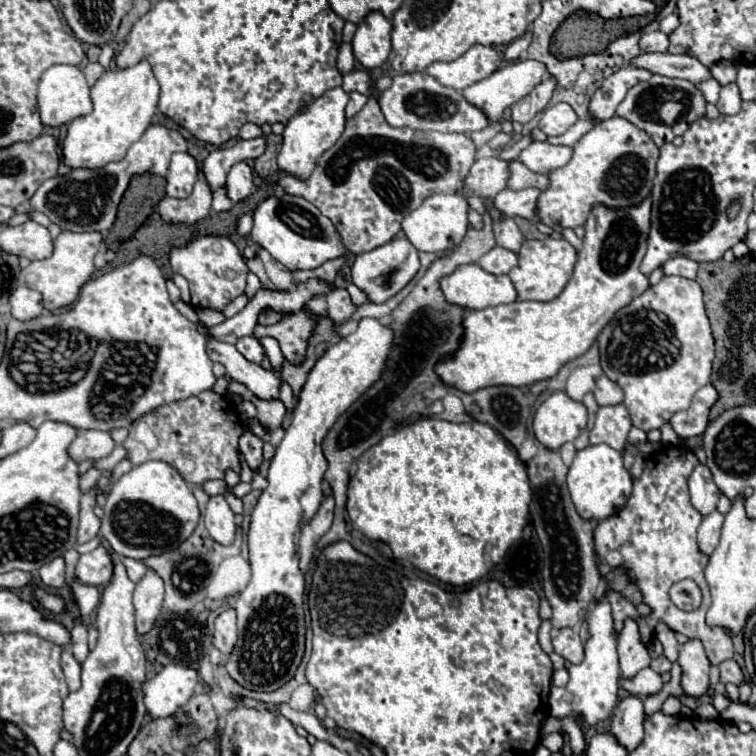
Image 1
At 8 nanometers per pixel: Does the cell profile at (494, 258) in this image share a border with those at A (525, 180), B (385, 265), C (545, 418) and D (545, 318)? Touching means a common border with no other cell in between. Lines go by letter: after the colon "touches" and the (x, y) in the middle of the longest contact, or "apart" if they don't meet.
A: apart
B: apart
C: apart
D: apart

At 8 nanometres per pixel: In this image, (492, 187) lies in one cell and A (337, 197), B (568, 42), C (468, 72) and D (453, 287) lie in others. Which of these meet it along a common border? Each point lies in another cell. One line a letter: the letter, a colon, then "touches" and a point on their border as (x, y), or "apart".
A: touches (466, 176)
B: apart
C: apart
D: apart

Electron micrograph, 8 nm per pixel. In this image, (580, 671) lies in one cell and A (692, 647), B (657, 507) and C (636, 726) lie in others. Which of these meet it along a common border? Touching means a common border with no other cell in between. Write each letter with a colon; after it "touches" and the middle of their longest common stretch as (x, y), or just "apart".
A: apart
B: touches (611, 612)
C: touches (613, 709)

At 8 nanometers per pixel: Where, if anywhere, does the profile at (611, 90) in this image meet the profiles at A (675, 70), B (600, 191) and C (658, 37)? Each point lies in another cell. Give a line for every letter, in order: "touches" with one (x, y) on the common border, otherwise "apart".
A: touches (642, 69)
B: touches (605, 119)
C: apart

